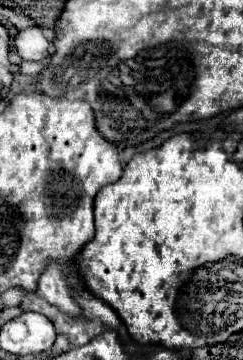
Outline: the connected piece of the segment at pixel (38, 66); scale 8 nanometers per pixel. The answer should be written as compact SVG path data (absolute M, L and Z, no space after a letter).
M51 54L41 62L23 62L21 64L21 74L33 74L35 76L35 74L39 74L41 70L45 70L49 66L49 60L51 60Z

